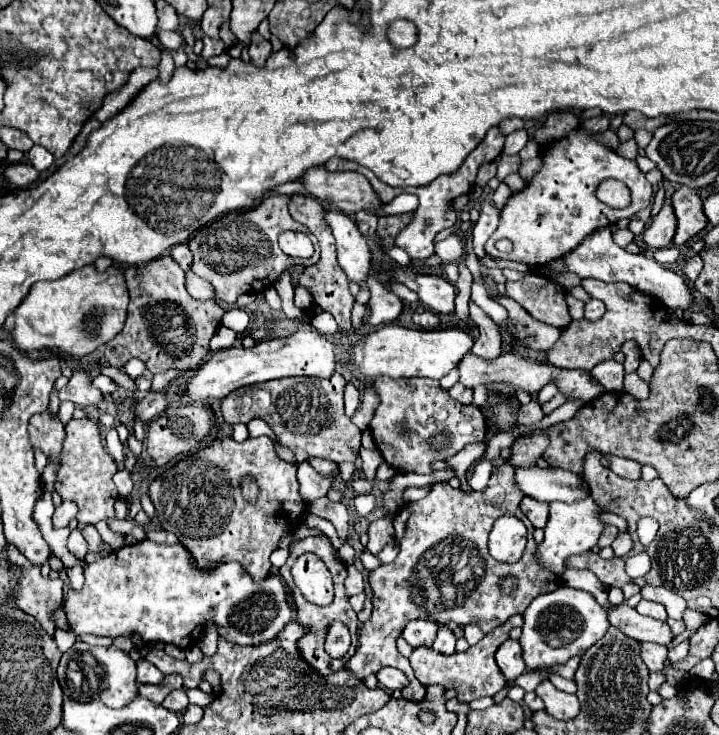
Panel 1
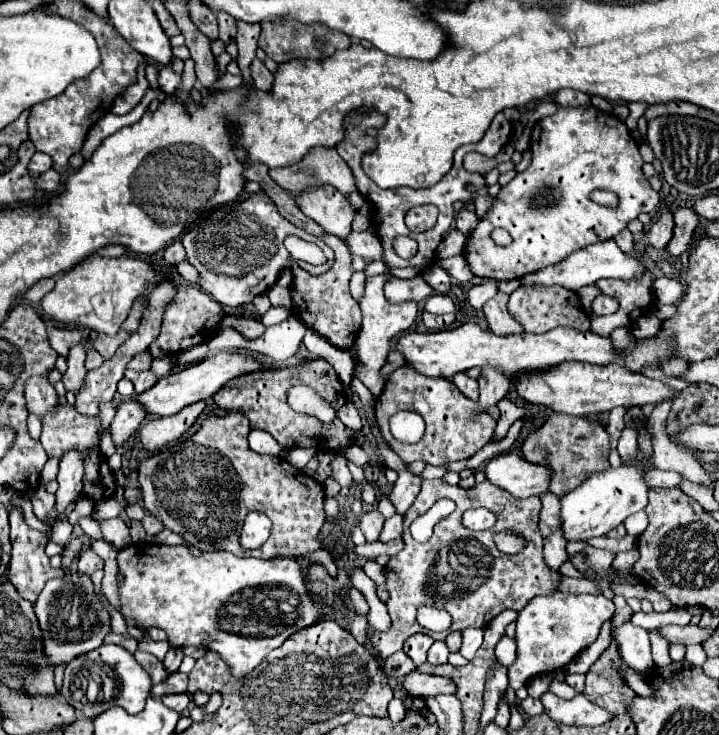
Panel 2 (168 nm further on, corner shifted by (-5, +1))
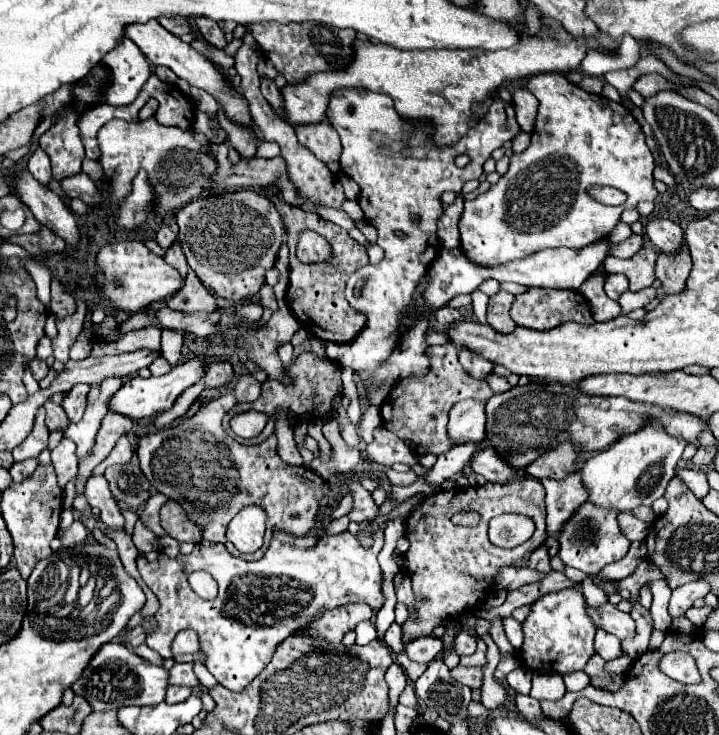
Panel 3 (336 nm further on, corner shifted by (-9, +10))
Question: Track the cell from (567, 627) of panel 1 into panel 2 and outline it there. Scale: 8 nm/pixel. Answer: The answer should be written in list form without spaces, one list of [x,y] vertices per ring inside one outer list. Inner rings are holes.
[[[555,592],[527,602],[517,618],[517,658],[509,668],[509,686],[523,688],[525,682],[539,674],[563,670],[577,654],[591,646],[605,620],[615,614],[615,606],[601,594],[565,594]]]

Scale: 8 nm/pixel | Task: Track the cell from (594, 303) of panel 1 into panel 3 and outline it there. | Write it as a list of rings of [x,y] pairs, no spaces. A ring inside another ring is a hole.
[[[611,275],[605,281],[605,293],[609,299],[615,299],[615,301],[621,297],[621,293],[627,291],[627,287],[629,287],[629,283],[627,283],[627,277],[623,277],[623,275]]]

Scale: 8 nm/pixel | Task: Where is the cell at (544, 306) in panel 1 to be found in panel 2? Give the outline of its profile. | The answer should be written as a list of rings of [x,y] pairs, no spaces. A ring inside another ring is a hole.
[[[521,286],[509,296],[507,310],[511,312],[511,316],[515,320],[521,322],[525,332],[533,332],[533,334],[549,332],[555,326],[571,326],[575,330],[589,330],[591,328],[587,314],[581,310],[579,296],[575,292],[559,288],[559,286],[553,286],[549,290],[541,290],[541,288],[535,288],[535,286],[533,288]]]

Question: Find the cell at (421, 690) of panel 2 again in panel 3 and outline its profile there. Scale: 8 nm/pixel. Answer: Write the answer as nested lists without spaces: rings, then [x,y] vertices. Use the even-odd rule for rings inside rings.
[[[457,665],[451,669],[451,677],[471,689],[475,687],[481,687],[481,667],[463,667],[463,665]]]

